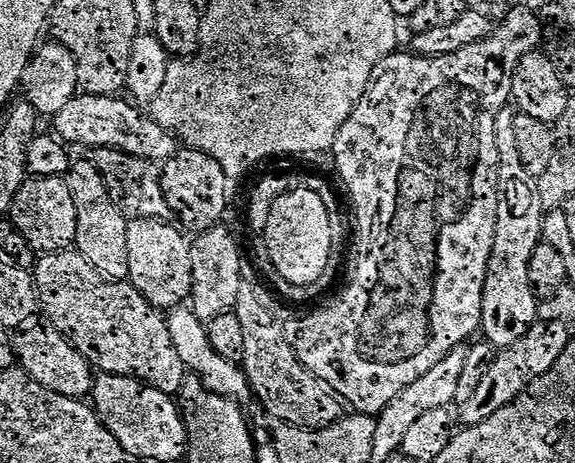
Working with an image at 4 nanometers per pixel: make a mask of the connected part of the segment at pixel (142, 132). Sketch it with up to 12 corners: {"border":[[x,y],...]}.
{"border":[[75,94],[52,116],[67,145],[169,159],[175,136],[113,95]]}

